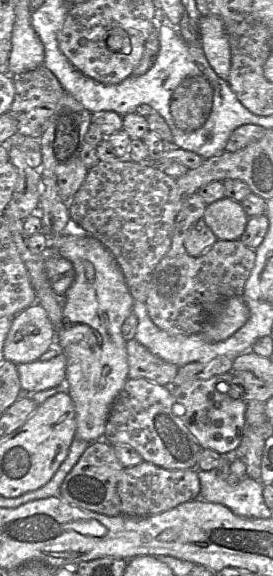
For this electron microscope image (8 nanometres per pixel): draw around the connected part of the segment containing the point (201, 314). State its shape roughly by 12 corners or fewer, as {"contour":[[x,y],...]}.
{"contour":[[183,202],[170,248],[144,302],[169,335],[201,332],[226,299],[242,296],[255,250],[217,240],[185,249],[203,218]]}

